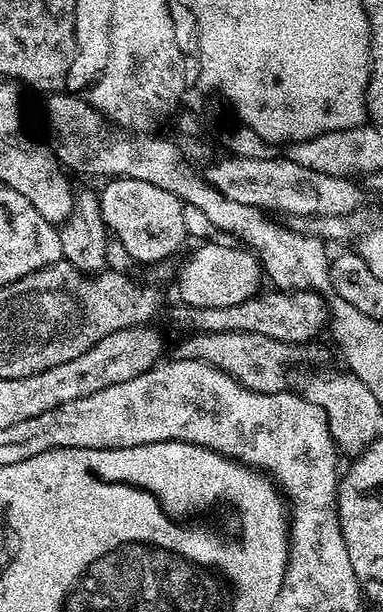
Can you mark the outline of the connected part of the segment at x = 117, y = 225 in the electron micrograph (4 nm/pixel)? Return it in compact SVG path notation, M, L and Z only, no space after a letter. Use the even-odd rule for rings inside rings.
M116 177L104 185L107 186L99 193L103 222L114 240L119 241L121 247L128 251L132 262L163 261L173 256L182 247L183 241L188 240L184 204L169 195L169 191L161 191L161 187L153 187L153 183L132 177Z

